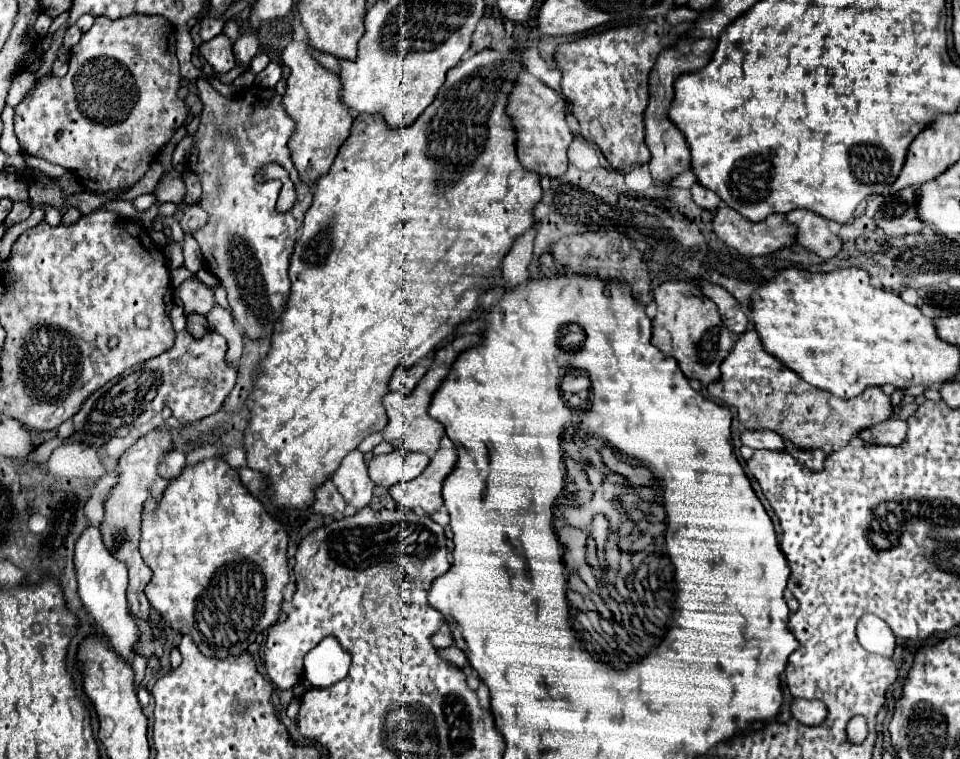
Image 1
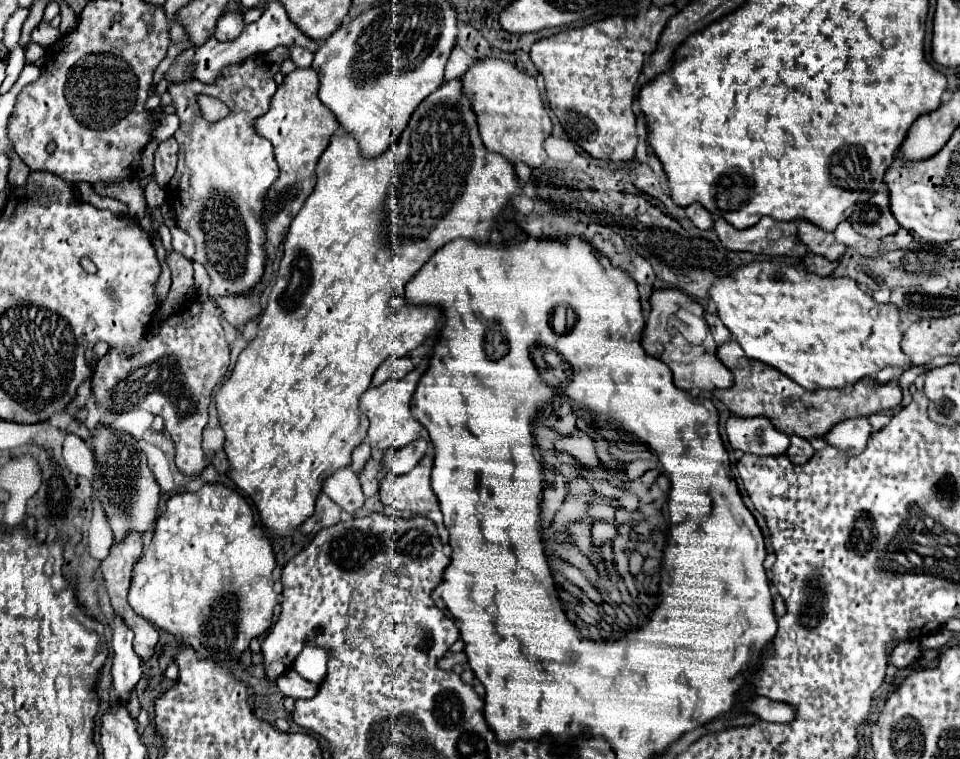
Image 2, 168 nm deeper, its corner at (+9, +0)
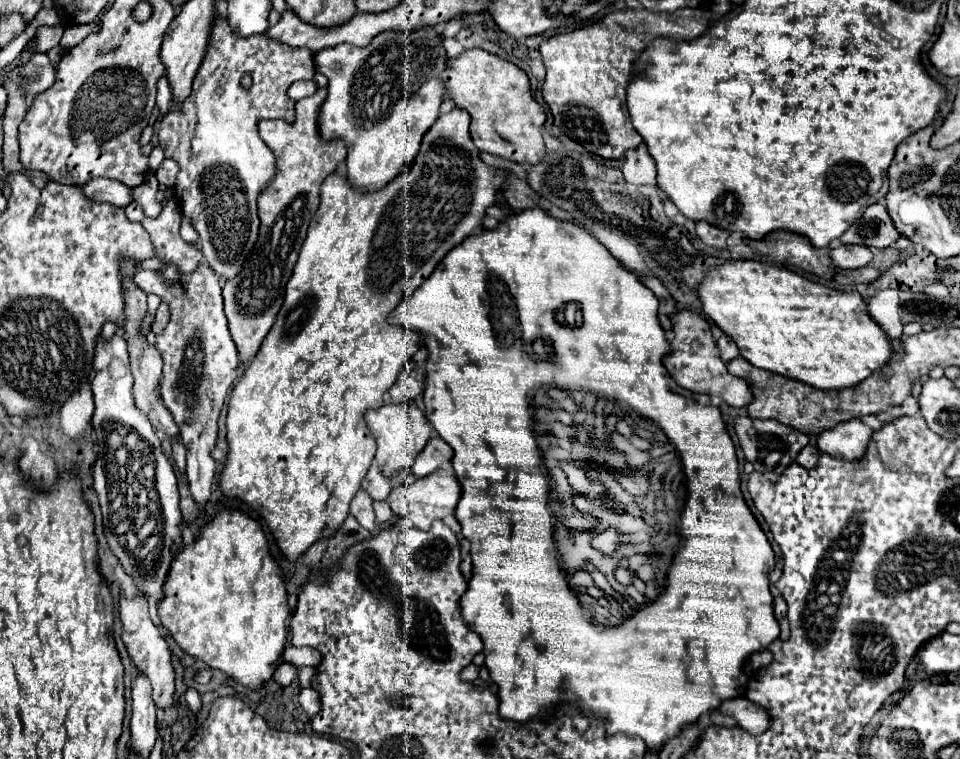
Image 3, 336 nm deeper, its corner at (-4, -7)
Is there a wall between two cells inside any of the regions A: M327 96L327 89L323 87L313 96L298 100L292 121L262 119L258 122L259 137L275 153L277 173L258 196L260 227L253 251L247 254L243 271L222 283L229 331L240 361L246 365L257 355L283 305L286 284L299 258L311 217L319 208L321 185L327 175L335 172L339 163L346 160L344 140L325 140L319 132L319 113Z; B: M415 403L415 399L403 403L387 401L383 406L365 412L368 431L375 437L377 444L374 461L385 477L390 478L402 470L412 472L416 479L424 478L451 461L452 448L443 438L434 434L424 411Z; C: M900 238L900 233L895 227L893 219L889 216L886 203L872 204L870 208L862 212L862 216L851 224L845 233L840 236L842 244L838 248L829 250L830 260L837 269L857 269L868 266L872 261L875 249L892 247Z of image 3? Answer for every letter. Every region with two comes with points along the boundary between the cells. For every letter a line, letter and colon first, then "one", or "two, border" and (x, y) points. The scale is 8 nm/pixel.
A: one
B: two, border (433, 433), (426, 441), (422, 450), (414, 458), (411, 464), (411, 471)
C: two, border (842, 244), (863, 244), (873, 249)

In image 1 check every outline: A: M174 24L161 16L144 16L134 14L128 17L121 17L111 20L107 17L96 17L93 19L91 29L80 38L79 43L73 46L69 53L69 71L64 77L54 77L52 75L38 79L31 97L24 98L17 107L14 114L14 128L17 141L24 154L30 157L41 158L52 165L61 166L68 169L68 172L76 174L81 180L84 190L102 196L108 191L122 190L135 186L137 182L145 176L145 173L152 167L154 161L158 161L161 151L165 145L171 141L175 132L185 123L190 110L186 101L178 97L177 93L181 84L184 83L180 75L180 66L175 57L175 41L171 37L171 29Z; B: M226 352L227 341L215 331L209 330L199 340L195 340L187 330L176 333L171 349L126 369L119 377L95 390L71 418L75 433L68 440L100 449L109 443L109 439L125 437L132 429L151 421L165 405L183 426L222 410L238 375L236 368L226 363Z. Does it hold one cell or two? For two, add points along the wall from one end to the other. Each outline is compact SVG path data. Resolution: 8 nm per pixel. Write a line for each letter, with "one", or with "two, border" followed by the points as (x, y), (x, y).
A: one
B: one

